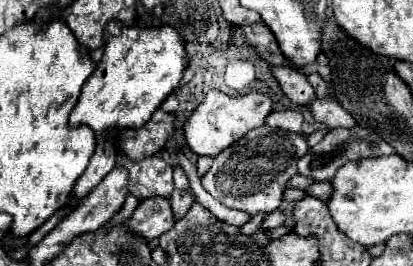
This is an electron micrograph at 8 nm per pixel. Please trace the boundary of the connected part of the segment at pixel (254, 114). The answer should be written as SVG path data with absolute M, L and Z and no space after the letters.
M210 90L206 94L206 98L202 100L202 104L192 112L192 116L188 118L188 122L184 124L186 144L196 154L216 156L218 152L226 150L236 140L240 140L242 136L246 136L252 128L264 126L266 124L266 116L270 112L272 112L272 98L266 92L250 90L248 94L232 98L232 96L224 94L224 92Z

